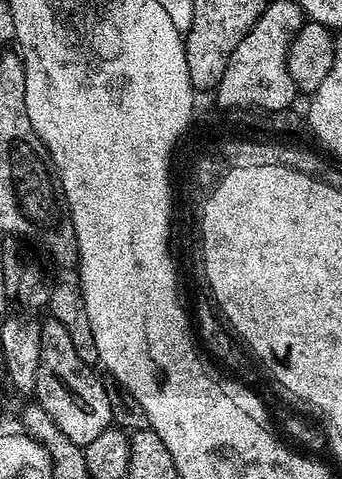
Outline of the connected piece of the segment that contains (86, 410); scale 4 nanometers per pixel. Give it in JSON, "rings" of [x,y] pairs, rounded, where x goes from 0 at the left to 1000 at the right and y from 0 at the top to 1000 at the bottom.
{"rings":[[[129,664],[114,683],[120,752],[108,760],[99,837],[132,852],[143,868],[155,868],[155,885],[167,885],[167,894],[178,894],[178,902],[190,902],[213,927],[257,931],[327,887],[313,812],[301,808],[301,789],[278,783],[272,766],[225,743],[190,683],[167,676],[161,664]]]}

